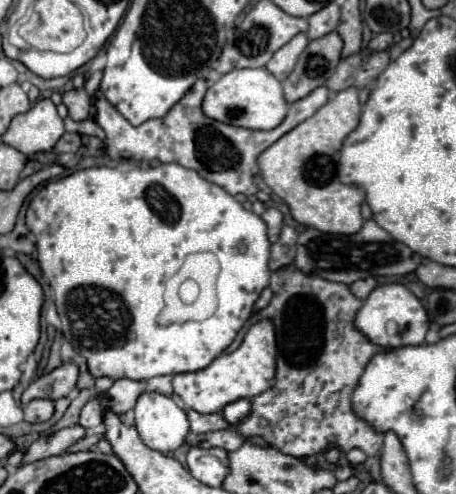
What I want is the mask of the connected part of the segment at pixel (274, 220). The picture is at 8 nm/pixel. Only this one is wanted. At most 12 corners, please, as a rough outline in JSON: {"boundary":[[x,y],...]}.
{"boundary":[[267,208],[261,216],[267,224],[271,242],[279,240],[283,214]]}

